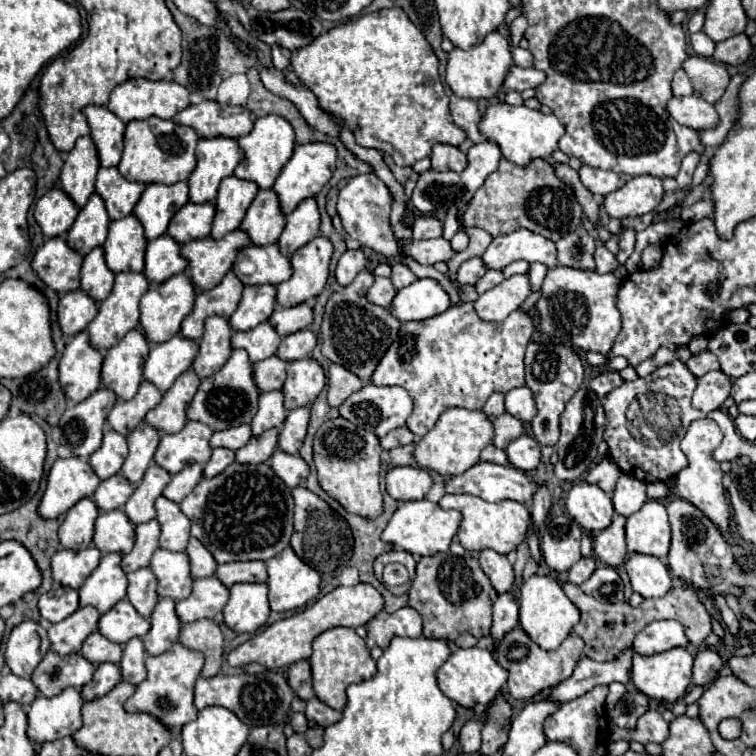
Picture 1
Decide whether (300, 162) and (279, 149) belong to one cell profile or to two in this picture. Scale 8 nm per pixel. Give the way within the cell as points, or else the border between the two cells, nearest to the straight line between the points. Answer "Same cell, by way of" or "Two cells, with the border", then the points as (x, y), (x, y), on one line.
Two cells, with the border (272, 187), (276, 183), (276, 178), (280, 175), (282, 168), (292, 157), (295, 145), (298, 144)

